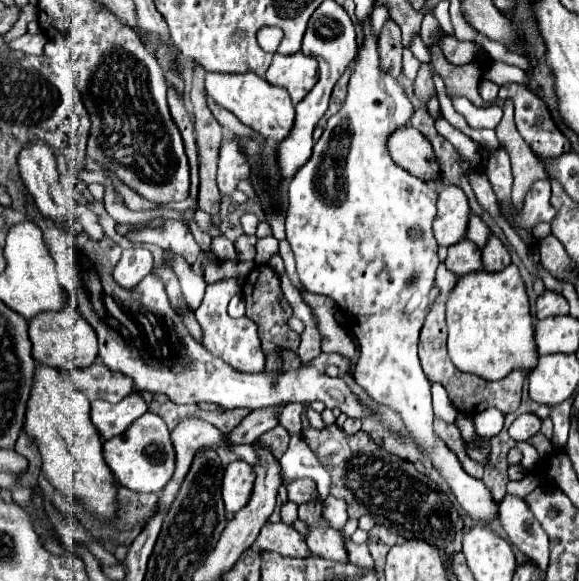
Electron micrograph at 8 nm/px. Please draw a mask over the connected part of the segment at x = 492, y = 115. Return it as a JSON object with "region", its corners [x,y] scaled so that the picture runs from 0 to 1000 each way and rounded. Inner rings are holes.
{"region":[[[784,165],[781,179],[784,179],[784,189],[794,193],[805,203],[812,220],[857,220],[864,203],[867,203],[867,186],[864,182],[822,186],[808,169],[794,169],[794,165]]]}

